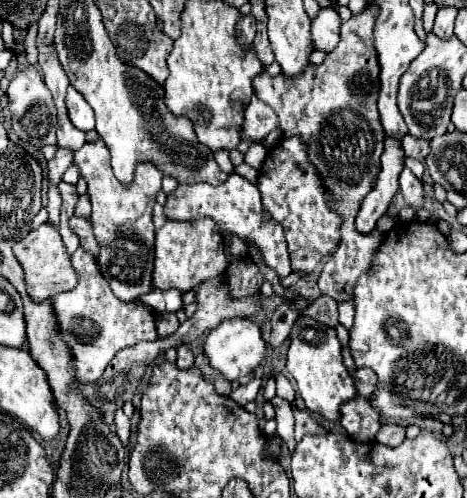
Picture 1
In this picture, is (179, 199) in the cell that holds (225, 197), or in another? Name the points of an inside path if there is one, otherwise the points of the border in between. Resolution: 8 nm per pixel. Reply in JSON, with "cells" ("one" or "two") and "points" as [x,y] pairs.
{"cells":"one","points":[[202,198]]}

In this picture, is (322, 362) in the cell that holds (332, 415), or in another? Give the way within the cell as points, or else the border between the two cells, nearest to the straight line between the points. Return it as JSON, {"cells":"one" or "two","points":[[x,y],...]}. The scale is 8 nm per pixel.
{"cells":"one","points":[[331,414]]}

